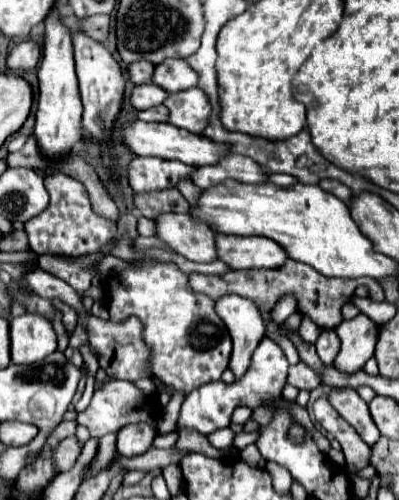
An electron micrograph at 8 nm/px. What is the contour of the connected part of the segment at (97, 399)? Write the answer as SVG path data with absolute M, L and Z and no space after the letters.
M111 380L111 382L105 382L101 388L95 388L95 394L91 398L91 404L89 408L77 416L77 422L85 426L90 437L101 438L109 432L117 432L121 430L123 426L127 424L137 424L137 422L147 422L147 424L157 424L155 418L157 418L157 410L155 410L155 400L145 396L143 392L139 392L131 382L125 382L125 380Z

